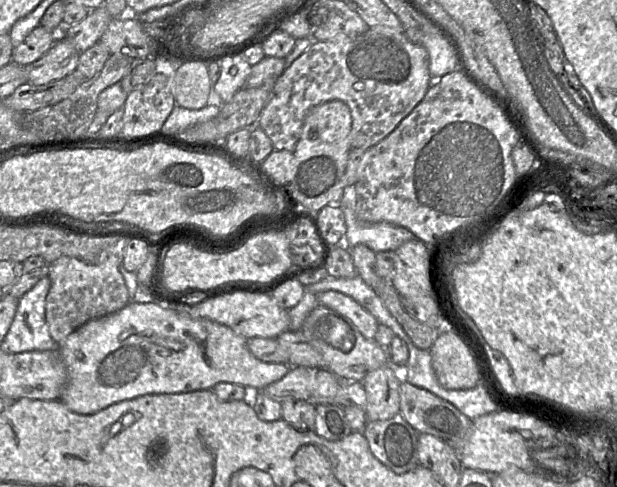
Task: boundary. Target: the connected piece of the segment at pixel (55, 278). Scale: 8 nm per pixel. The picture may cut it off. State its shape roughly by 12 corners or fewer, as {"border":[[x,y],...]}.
{"border":[[127,240],[86,261],[48,264],[45,318],[56,343],[130,303]]}

